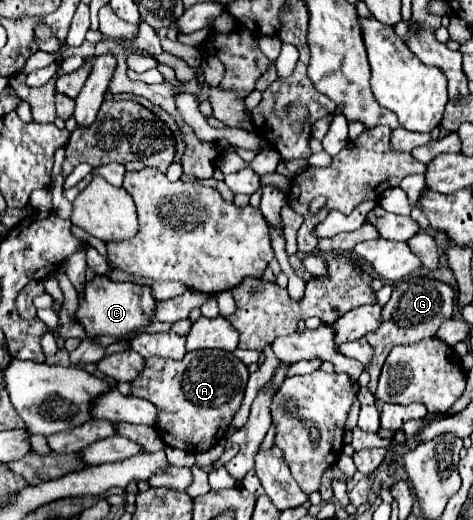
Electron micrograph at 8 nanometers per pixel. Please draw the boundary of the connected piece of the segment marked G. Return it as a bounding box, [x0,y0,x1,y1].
[367,276,453,392]

